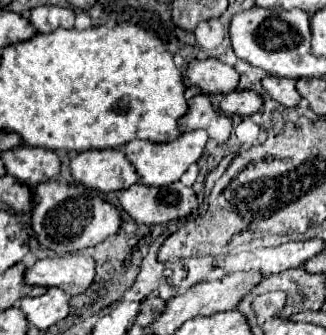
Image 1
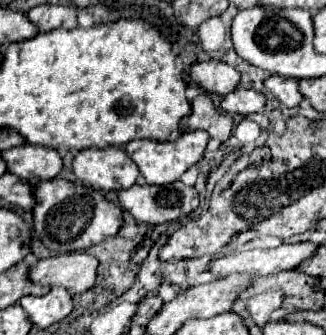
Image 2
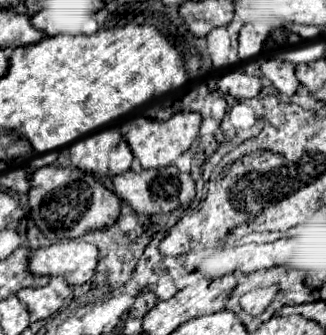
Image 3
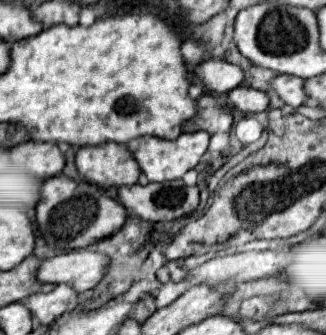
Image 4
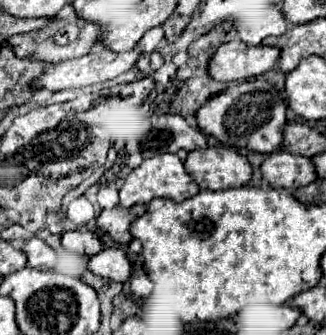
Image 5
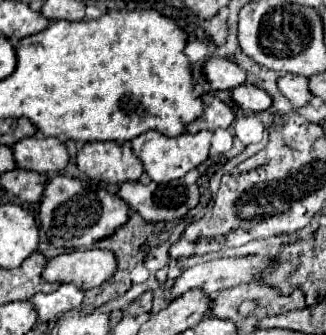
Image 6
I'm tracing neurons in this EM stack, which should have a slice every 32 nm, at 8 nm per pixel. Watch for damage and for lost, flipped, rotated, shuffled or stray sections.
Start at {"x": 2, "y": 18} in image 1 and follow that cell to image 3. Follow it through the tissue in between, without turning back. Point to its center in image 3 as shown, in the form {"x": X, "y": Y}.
{"x": 9, "y": 32}

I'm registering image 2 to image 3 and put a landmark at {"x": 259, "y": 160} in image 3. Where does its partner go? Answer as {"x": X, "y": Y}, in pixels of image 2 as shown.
{"x": 263, "y": 170}

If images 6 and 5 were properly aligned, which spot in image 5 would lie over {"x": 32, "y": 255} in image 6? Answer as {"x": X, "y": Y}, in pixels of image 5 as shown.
{"x": 288, "y": 71}

